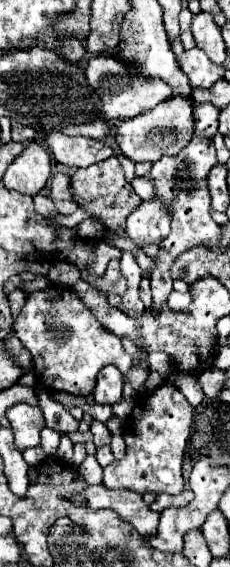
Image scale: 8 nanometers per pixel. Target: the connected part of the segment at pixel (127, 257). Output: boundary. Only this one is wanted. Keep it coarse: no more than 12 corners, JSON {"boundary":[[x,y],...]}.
{"boundary":[[124,254],[120,270],[128,280],[126,294],[136,292],[142,270],[132,254]]}

